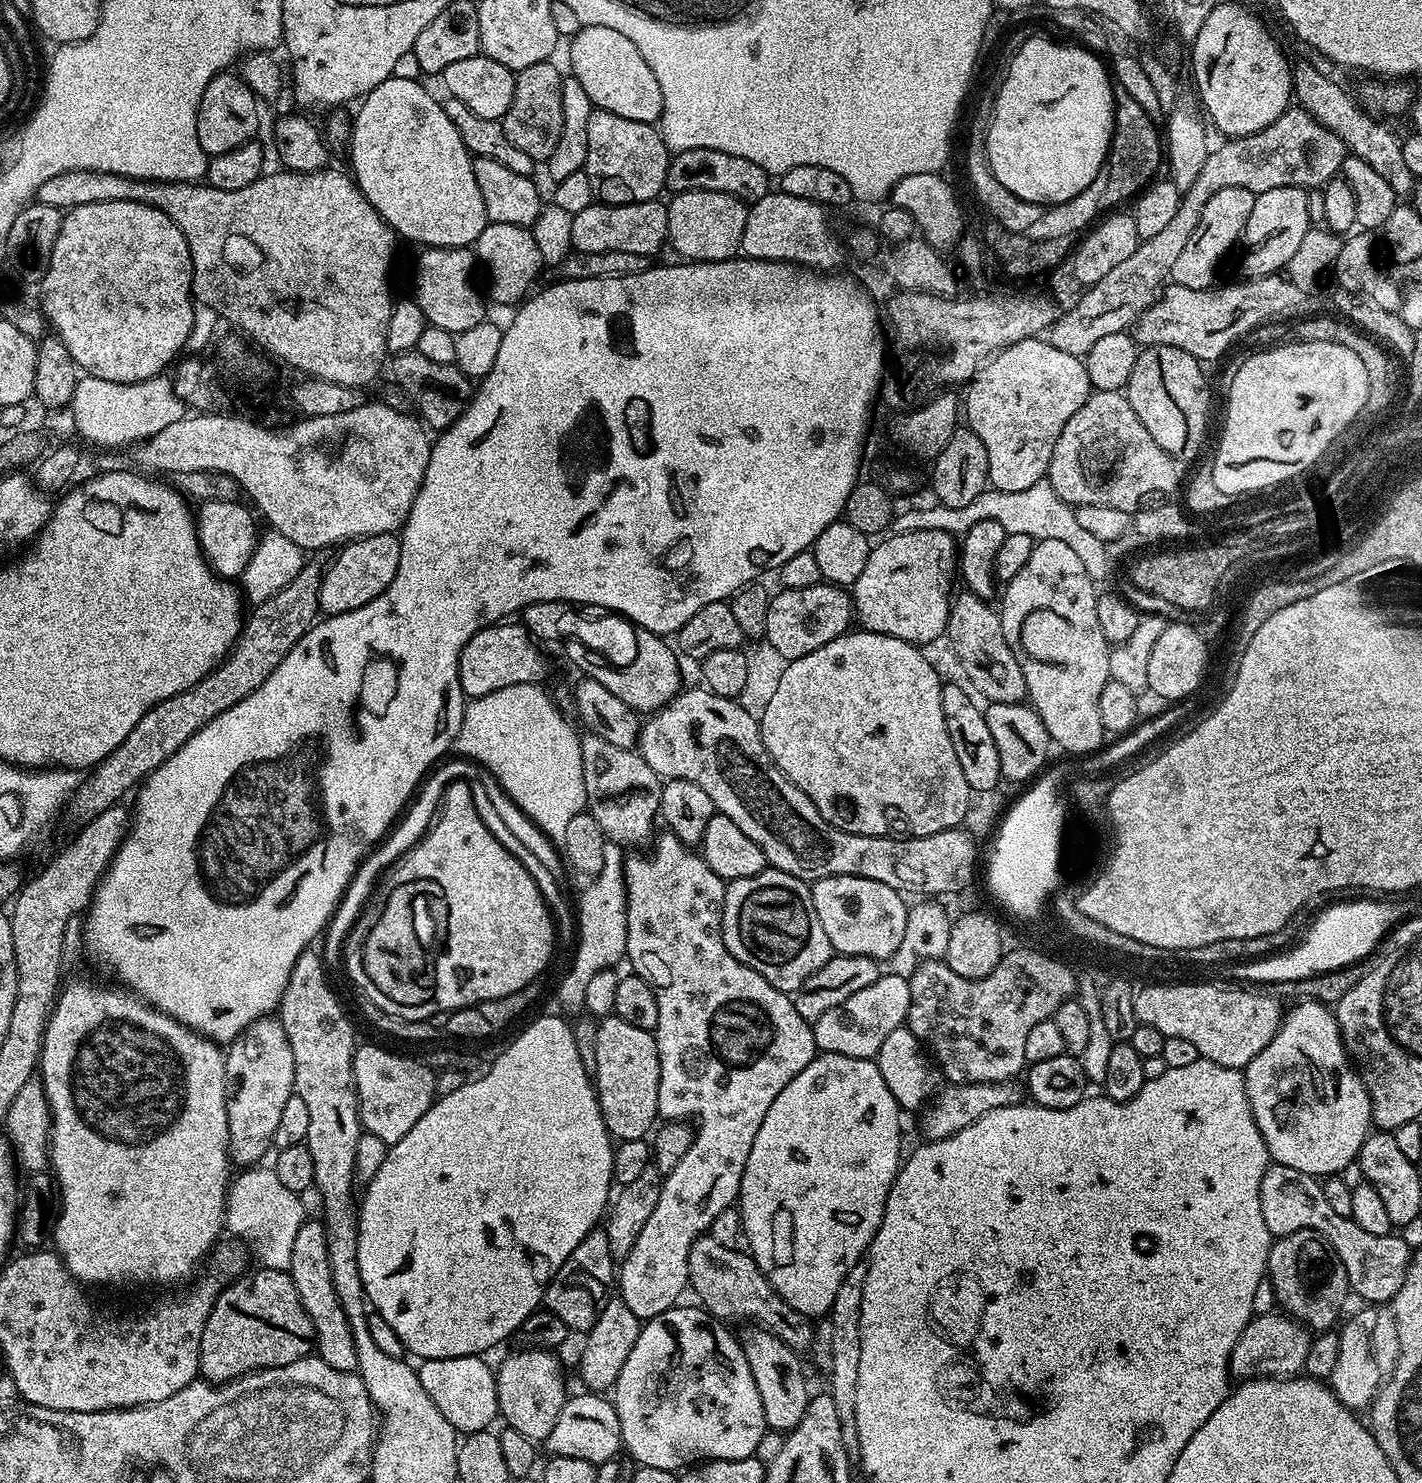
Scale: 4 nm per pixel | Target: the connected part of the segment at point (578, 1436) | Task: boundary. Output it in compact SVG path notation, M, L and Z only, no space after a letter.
M591 1390L581 1393L581 1396L569 1395L565 1399L562 1414L558 1414L554 1430L550 1430L550 1434L543 1440L543 1447L548 1447L552 1456L582 1458L594 1465L617 1459L621 1455L619 1452L622 1452L622 1441L615 1403L607 1395Z

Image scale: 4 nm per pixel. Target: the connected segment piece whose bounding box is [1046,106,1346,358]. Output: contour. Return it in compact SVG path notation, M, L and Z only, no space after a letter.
M1299 106L1289 107L1288 111L1270 122L1266 130L1228 138L1223 142L1225 144L1221 148L1213 147L1209 151L1198 178L1182 192L1174 218L1158 234L1154 234L1154 238L1141 240L1126 262L1114 266L1106 278L1085 290L1080 301L1052 325L1046 336L1048 343L1066 354L1083 358L1094 347L1094 342L1106 338L1106 334L1128 332L1140 315L1158 299L1162 285L1171 277L1174 262L1178 262L1182 250L1186 250L1186 242L1190 242L1192 231L1198 226L1198 218L1206 202L1210 202L1218 190L1230 186L1255 193L1274 190L1278 186L1320 190L1337 179L1346 155L1343 141Z

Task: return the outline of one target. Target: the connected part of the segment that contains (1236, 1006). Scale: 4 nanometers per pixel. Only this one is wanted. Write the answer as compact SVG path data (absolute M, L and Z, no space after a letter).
M1148 984L1141 992L1139 989L1134 995L1134 1014L1139 1023L1145 1024L1146 1026L1154 1026L1154 1030L1161 1032L1164 1037L1173 1036L1174 1038L1182 1038L1183 1040L1191 1042L1193 1046L1197 1048L1201 1058L1209 1060L1210 1062L1218 1062L1218 1066L1243 1070L1248 1067L1248 1063L1251 1062L1251 1060L1258 1058L1258 1054L1262 1054L1262 1050L1266 1050L1266 1046L1270 1046L1274 1034L1280 1029L1282 1007L1280 1008L1281 1001L1267 991L1253 990L1248 986L1236 987L1240 988L1227 988L1224 984Z

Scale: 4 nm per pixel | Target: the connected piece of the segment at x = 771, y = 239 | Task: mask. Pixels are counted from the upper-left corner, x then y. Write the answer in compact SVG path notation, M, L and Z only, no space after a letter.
M779 190L769 191L748 208L740 252L750 260L781 260L817 272L831 273L839 269L836 267L843 262L846 248L832 237L828 216L822 205L806 202L806 198L794 198Z

